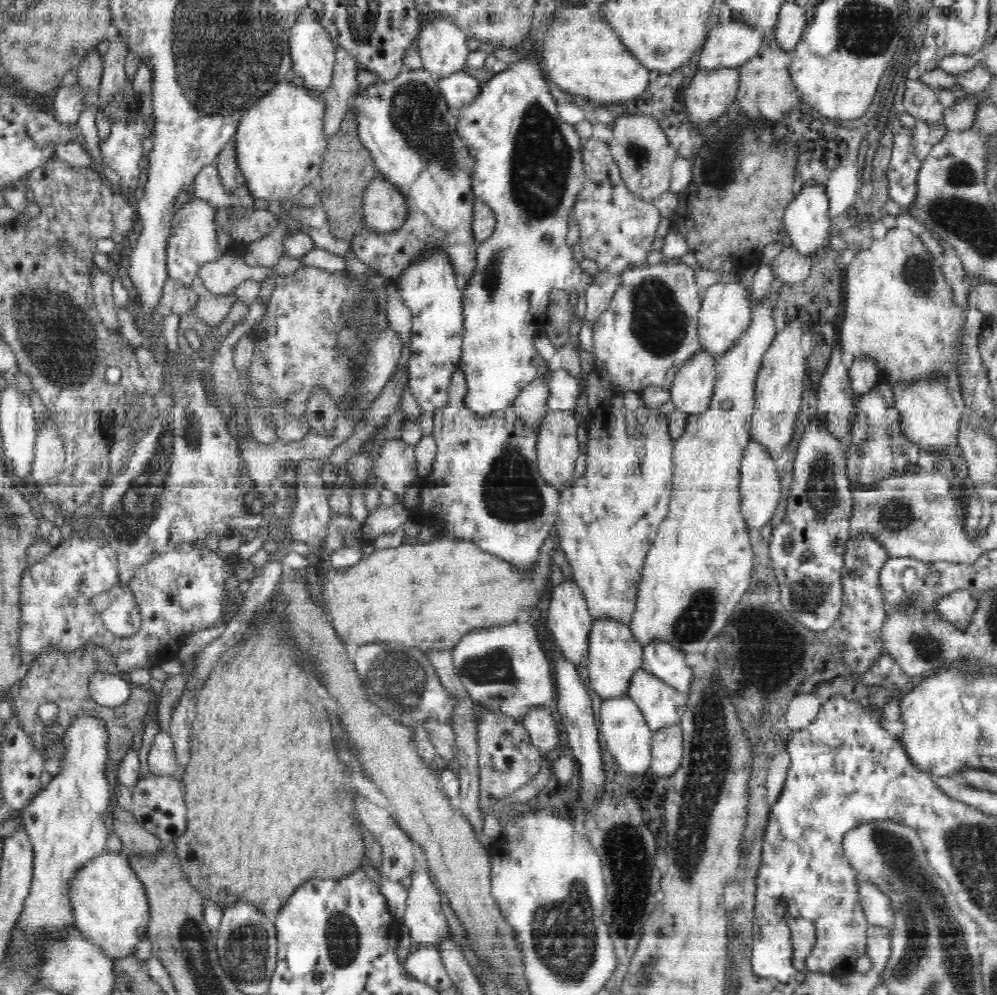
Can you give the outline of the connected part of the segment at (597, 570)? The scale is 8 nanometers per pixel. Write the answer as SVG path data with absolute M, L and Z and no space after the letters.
M644 403L636 410L628 410L624 407L616 410L611 405L592 406L589 415L591 416L591 421L588 424L589 428L587 428L586 473L575 479L573 485L561 493L561 506L558 506L558 518L555 526L556 531L558 531L560 547L562 547L566 555L568 564L572 566L573 580L582 589L590 614L594 619L614 619L628 626L632 616L634 616L637 588L641 579L644 561L650 548L652 548L652 542L656 538L658 527L666 519L669 510L672 490L672 452L675 440L668 431L667 413L660 412L658 408L650 409Z

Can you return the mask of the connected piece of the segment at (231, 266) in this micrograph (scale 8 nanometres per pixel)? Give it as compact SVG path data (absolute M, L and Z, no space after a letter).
M224 254L218 260L202 265L197 276L204 287L213 294L234 293L246 280L263 281L267 276L276 276L272 266L250 266L241 256Z

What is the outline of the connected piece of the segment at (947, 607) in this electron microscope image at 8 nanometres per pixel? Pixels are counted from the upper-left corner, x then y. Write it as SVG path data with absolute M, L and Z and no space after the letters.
M960 590L940 599L936 609L942 619L950 622L957 630L964 631L970 626L978 603L975 595L968 590Z

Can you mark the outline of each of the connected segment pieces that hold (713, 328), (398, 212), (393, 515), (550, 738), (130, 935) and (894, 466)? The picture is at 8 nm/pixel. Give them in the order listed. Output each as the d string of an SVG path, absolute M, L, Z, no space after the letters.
M716 283L705 288L704 298L698 311L697 333L701 348L718 357L729 350L732 345L749 328L753 317L753 306L750 300L750 289L742 283Z
M379 175L366 187L363 196L363 223L375 233L392 233L407 218L406 201L386 177Z
M401 502L394 507L376 509L369 512L366 522L363 524L362 537L375 539L382 534L388 534L404 526L410 520L411 510L407 509Z
M531 706L516 719L528 731L532 744L540 749L541 753L546 754L548 751L556 749L558 726L556 726L556 720L552 717L552 712L548 707Z
M107 850L106 852L99 854L96 858L93 858L92 861L88 862L88 864L84 865L81 869L78 869L76 877L72 880L72 907L75 928L84 938L87 938L90 942L97 944L111 959L134 954L134 948L142 938L142 933L143 938L146 938L145 932L149 926L149 897L145 893L143 882L137 877L137 874L134 874L132 860L133 858L129 857L126 851L115 854Z
M888 382L876 384L870 392L859 396L846 446L847 475L851 485L870 488L884 478L898 476L918 464L919 452L918 446L901 430L899 410L895 407L893 390Z

